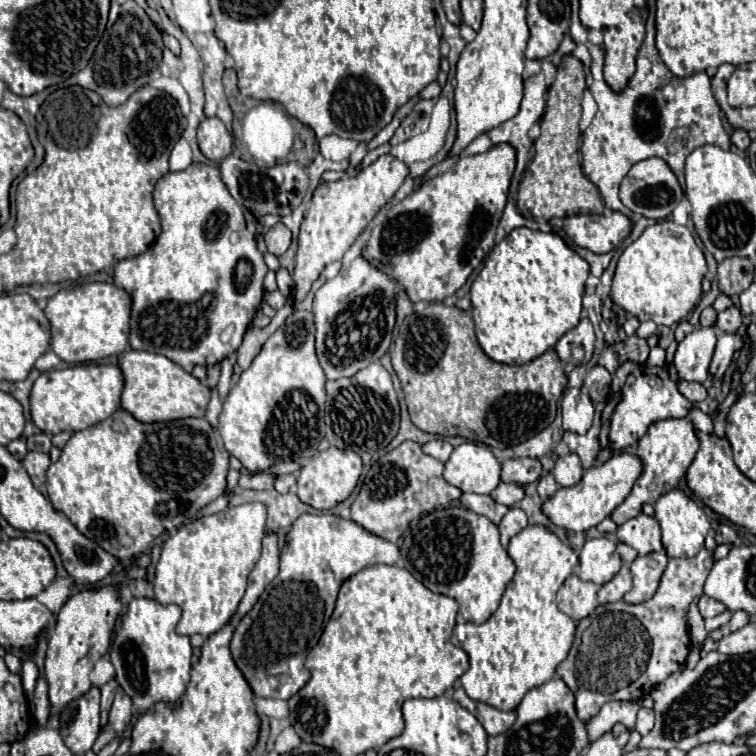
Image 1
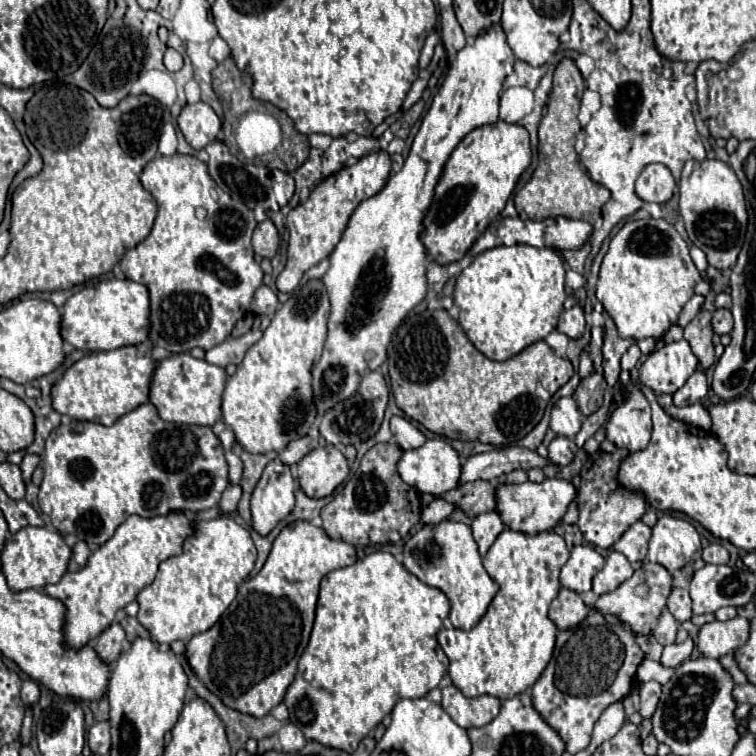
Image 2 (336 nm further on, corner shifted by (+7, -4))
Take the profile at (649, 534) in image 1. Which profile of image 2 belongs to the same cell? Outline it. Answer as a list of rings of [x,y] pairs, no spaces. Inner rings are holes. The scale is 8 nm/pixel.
[[[638,520],[634,522],[620,538],[618,542],[612,546],[616,552],[624,554],[630,562],[638,562],[638,560],[646,560],[648,554],[648,540],[650,540],[650,528]]]

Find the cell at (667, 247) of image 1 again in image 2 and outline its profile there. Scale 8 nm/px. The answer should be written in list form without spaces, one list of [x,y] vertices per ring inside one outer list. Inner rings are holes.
[[[630,220],[626,222],[620,232],[612,238],[610,248],[602,260],[600,266],[600,278],[596,284],[596,298],[602,302],[604,310],[614,320],[620,336],[628,336],[634,340],[640,338],[658,338],[662,336],[678,318],[684,304],[692,298],[696,282],[700,282],[700,272],[696,270],[688,244],[682,240],[682,236],[676,232],[674,226],[670,226],[666,220]]]

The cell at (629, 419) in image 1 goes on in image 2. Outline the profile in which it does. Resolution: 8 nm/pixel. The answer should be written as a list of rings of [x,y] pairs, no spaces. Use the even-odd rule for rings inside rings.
[[[640,390],[632,392],[624,404],[612,412],[606,424],[606,438],[618,448],[628,448],[630,452],[644,450],[650,442],[650,432],[650,404]]]

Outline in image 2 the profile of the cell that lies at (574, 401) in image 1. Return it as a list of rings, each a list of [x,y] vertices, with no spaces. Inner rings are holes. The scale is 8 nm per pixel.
[[[560,398],[552,406],[552,418],[550,418],[550,428],[558,436],[576,436],[582,428],[582,412],[578,410],[574,398]]]

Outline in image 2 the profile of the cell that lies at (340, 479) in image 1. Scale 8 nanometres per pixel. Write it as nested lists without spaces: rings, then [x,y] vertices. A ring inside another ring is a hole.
[[[321,437],[319,445],[298,464],[298,484],[310,498],[330,496],[348,478],[348,460]]]

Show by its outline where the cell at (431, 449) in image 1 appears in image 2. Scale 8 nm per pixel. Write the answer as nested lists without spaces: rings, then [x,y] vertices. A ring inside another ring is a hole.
[[[394,416],[390,420],[390,430],[392,430],[392,434],[394,434],[394,438],[402,450],[420,448],[426,442],[426,436],[416,426],[412,426],[410,420],[400,418],[400,416]]]

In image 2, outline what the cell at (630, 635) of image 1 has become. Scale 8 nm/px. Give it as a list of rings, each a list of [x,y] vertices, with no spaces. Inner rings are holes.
[[[590,610],[586,620],[580,622],[572,630],[560,630],[556,638],[556,648],[554,648],[554,658],[548,666],[548,670],[536,680],[532,686],[532,698],[536,704],[536,710],[544,716],[544,720],[562,736],[566,742],[566,750],[570,754],[576,754],[590,744],[592,728],[600,714],[614,702],[624,700],[634,684],[636,670],[640,662],[644,660],[644,652],[636,644],[636,632],[626,624],[626,622],[614,622],[602,616],[596,610]]]

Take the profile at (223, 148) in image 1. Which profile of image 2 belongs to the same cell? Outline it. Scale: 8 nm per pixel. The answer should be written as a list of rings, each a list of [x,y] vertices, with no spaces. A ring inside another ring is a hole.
[[[186,104],[178,116],[178,126],[186,138],[186,142],[194,150],[206,148],[210,142],[214,142],[220,136],[220,118],[216,112],[204,104]]]

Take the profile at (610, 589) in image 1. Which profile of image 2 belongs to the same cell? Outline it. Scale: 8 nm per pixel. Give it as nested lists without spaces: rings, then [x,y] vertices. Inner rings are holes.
[[[612,552],[608,558],[606,558],[606,564],[604,568],[594,576],[592,580],[592,590],[594,594],[606,594],[606,592],[612,592],[616,590],[624,580],[628,580],[632,576],[632,566],[628,562],[628,558],[620,552]]]

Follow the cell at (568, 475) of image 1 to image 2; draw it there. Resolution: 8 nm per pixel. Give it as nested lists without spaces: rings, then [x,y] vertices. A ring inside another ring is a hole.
[[[556,436],[550,442],[548,452],[550,452],[552,464],[556,464],[556,466],[568,466],[572,462],[572,458],[574,458],[576,444],[570,438],[566,438],[566,436]]]

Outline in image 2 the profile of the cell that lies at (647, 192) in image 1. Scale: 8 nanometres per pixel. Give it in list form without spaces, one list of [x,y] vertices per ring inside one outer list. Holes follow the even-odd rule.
[[[648,164],[636,180],[636,196],[644,202],[664,204],[672,198],[674,178],[664,164]]]

